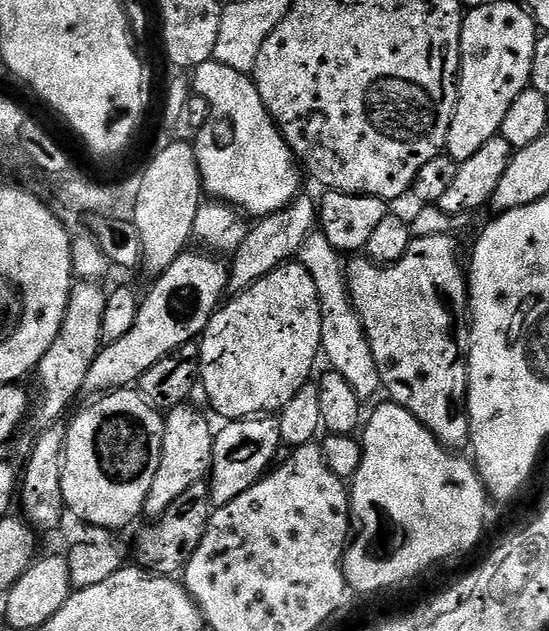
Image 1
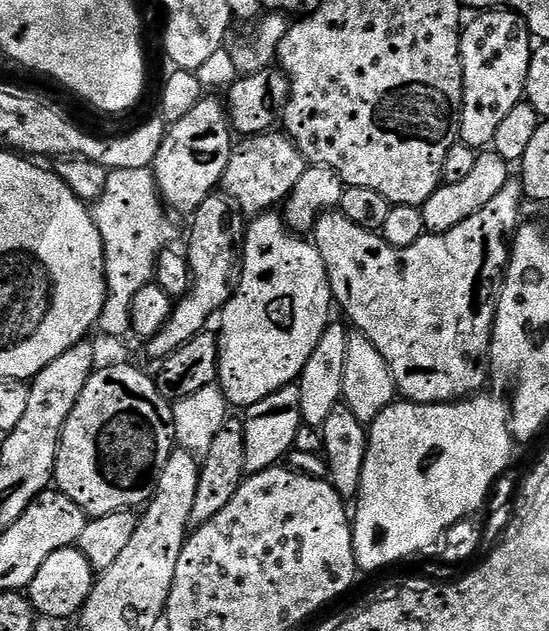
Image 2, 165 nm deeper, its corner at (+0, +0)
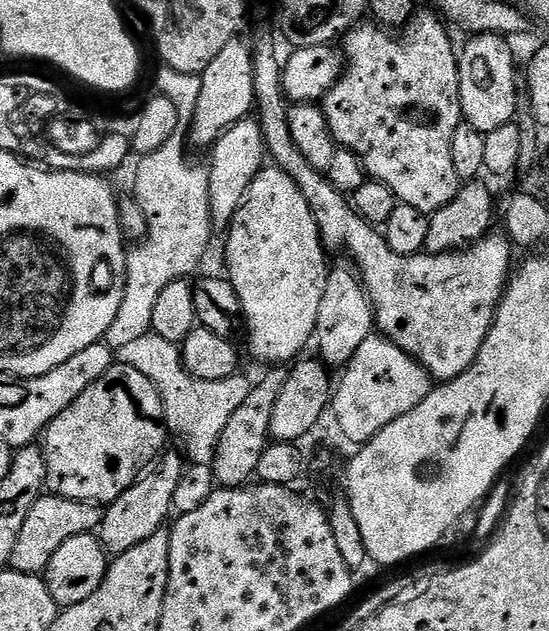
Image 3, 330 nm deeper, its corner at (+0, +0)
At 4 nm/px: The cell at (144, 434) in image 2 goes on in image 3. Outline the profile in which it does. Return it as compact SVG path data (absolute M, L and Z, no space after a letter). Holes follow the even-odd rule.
M119 362L113 363L112 368L106 370L106 374L102 374L102 378L98 378L98 382L94 382L94 386L86 386L86 390L82 390L82 394L78 394L78 398L74 398L74 402L70 402L70 406L66 406L66 410L62 410L62 414L58 414L58 418L54 418L54 422L50 422L48 427L44 429L42 433L42 451L46 462L46 474L48 475L46 481L47 491L54 496L65 496L71 500L91 500L94 504L107 506L113 500L117 500L131 484L136 483L144 475L149 465L165 451L166 445L164 443L167 440L170 440L170 433L168 425L164 422L162 398L154 386L154 382L150 382L150 378L146 378L146 374L142 374L142 370L134 370L134 366Z

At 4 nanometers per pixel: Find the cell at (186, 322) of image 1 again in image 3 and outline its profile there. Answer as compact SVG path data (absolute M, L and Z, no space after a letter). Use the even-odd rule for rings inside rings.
M256 118L239 120L234 126L230 126L218 138L218 142L210 149L212 161L207 161L208 181L210 182L210 214L212 223L217 229L227 229L232 219L238 214L238 210L244 205L244 199L248 196L250 186L254 178L266 166L266 149L264 147L264 135L260 129L260 121Z

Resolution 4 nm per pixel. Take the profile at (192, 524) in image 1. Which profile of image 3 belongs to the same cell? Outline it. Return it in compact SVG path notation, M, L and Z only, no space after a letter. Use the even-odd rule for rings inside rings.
M272 366L268 373L259 381L253 383L250 394L234 410L234 418L226 422L226 430L222 430L222 438L218 438L218 450L214 454L214 462L210 472L221 488L242 488L255 477L258 461L267 450L272 431L270 418L274 418L274 402L278 402L278 394L282 394L282 386L286 386L289 369L284 366Z

